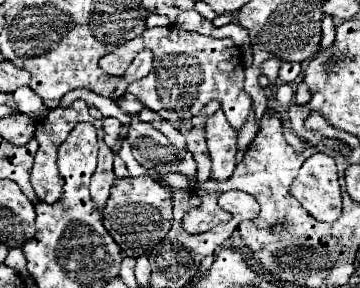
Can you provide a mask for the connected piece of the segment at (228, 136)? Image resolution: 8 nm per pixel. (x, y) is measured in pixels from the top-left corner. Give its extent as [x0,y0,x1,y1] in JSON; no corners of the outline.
[205,110,237,180]

